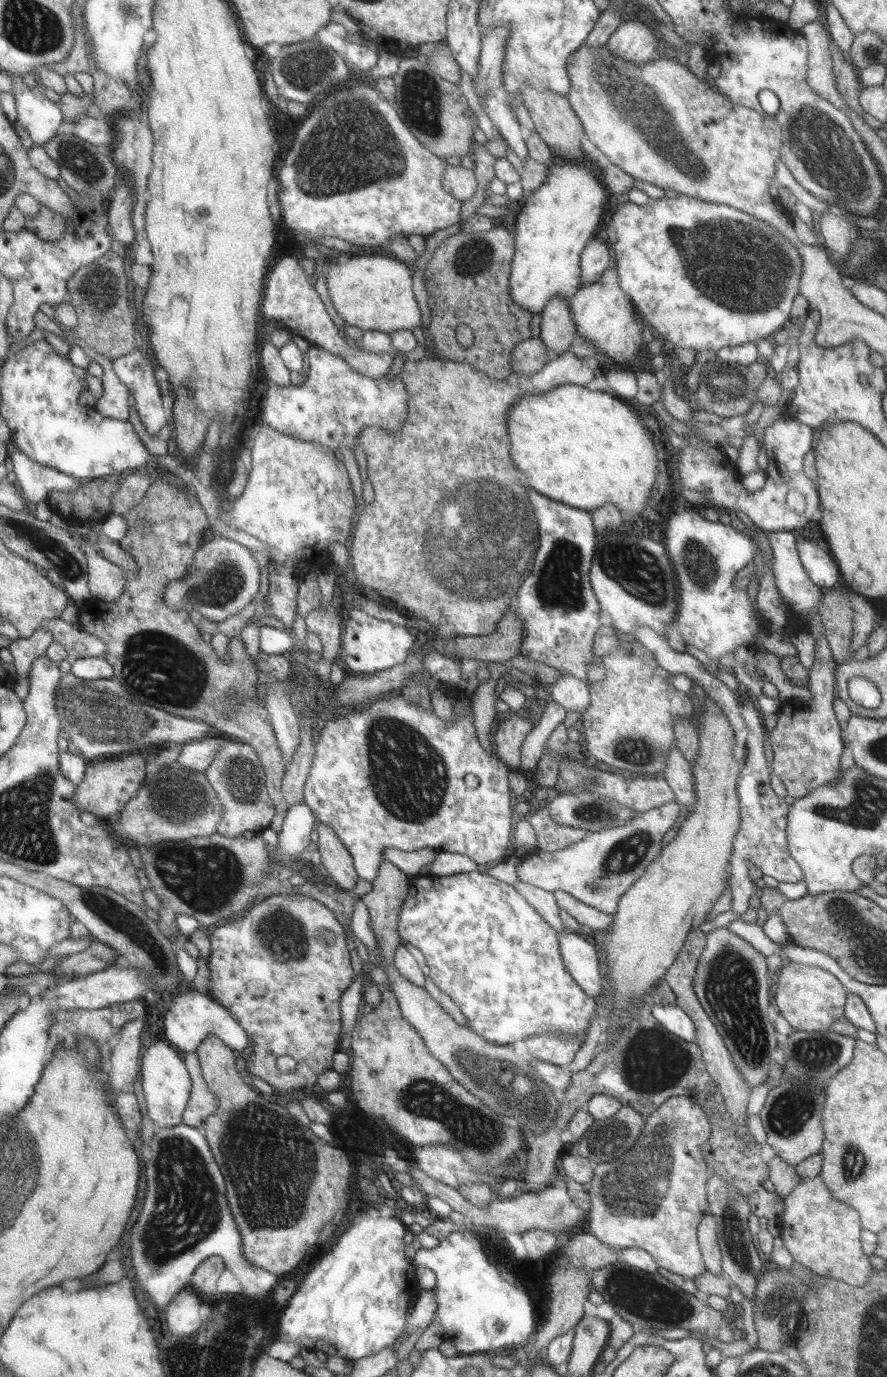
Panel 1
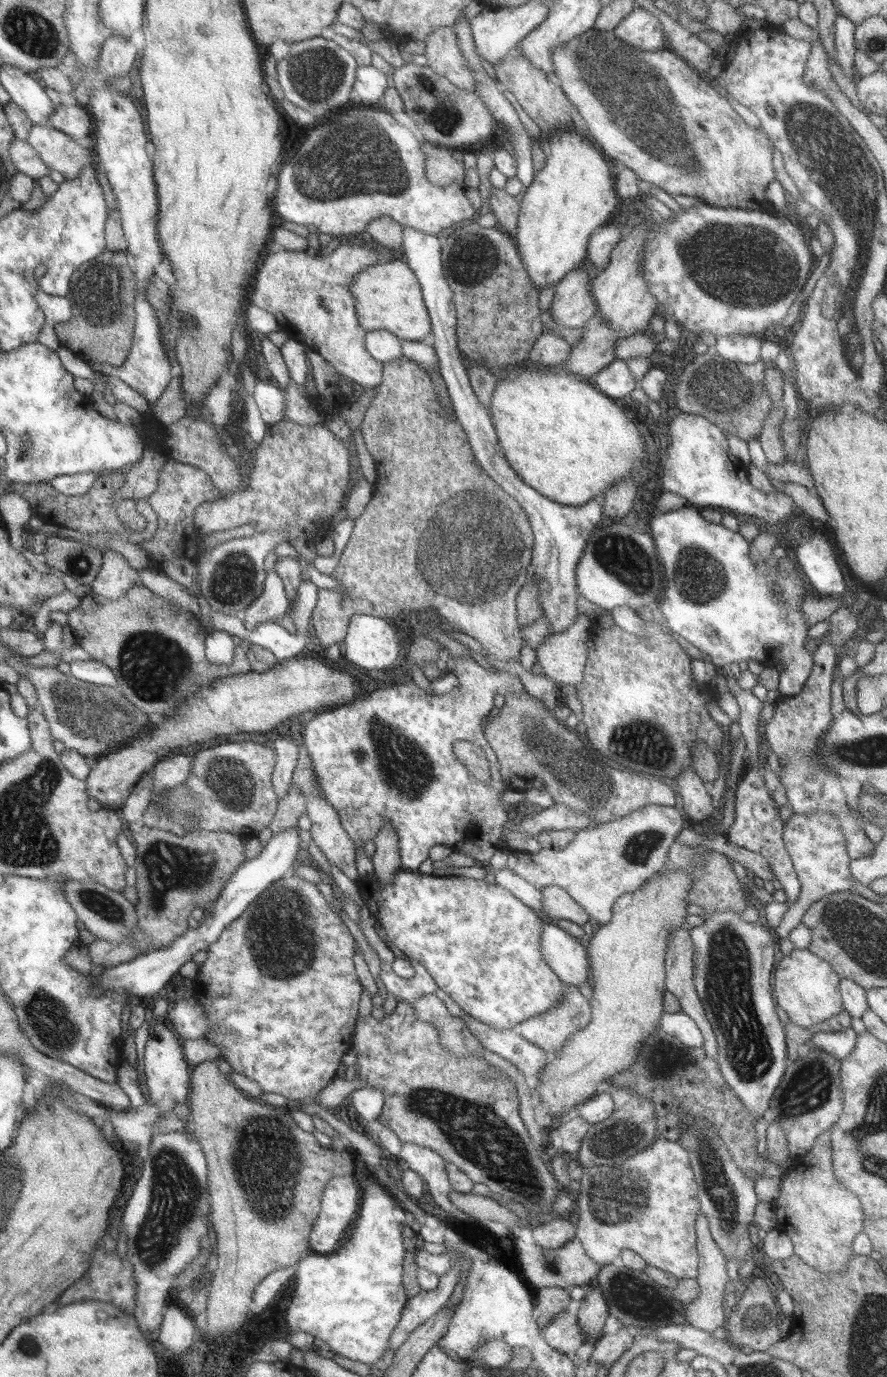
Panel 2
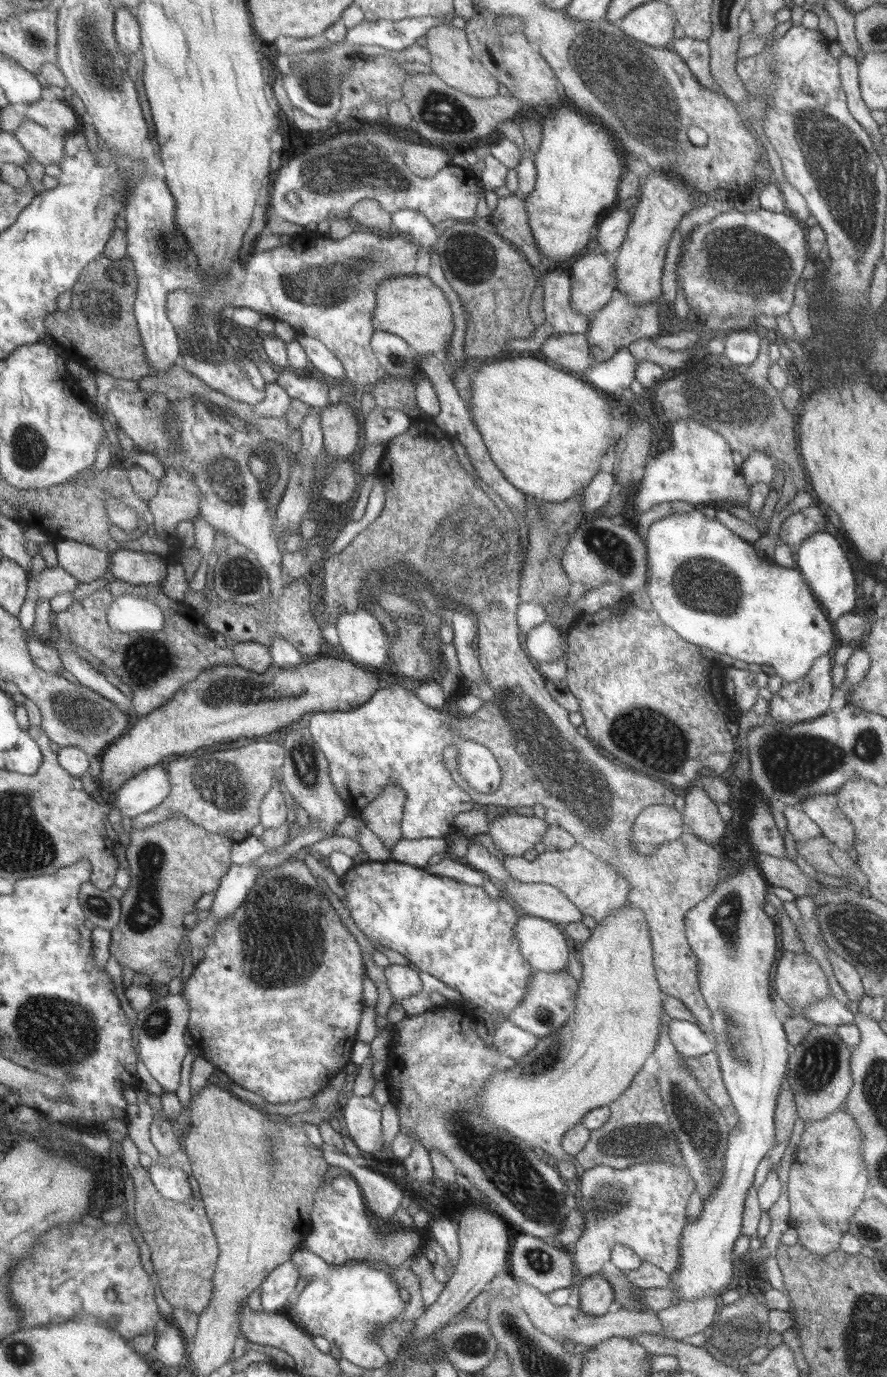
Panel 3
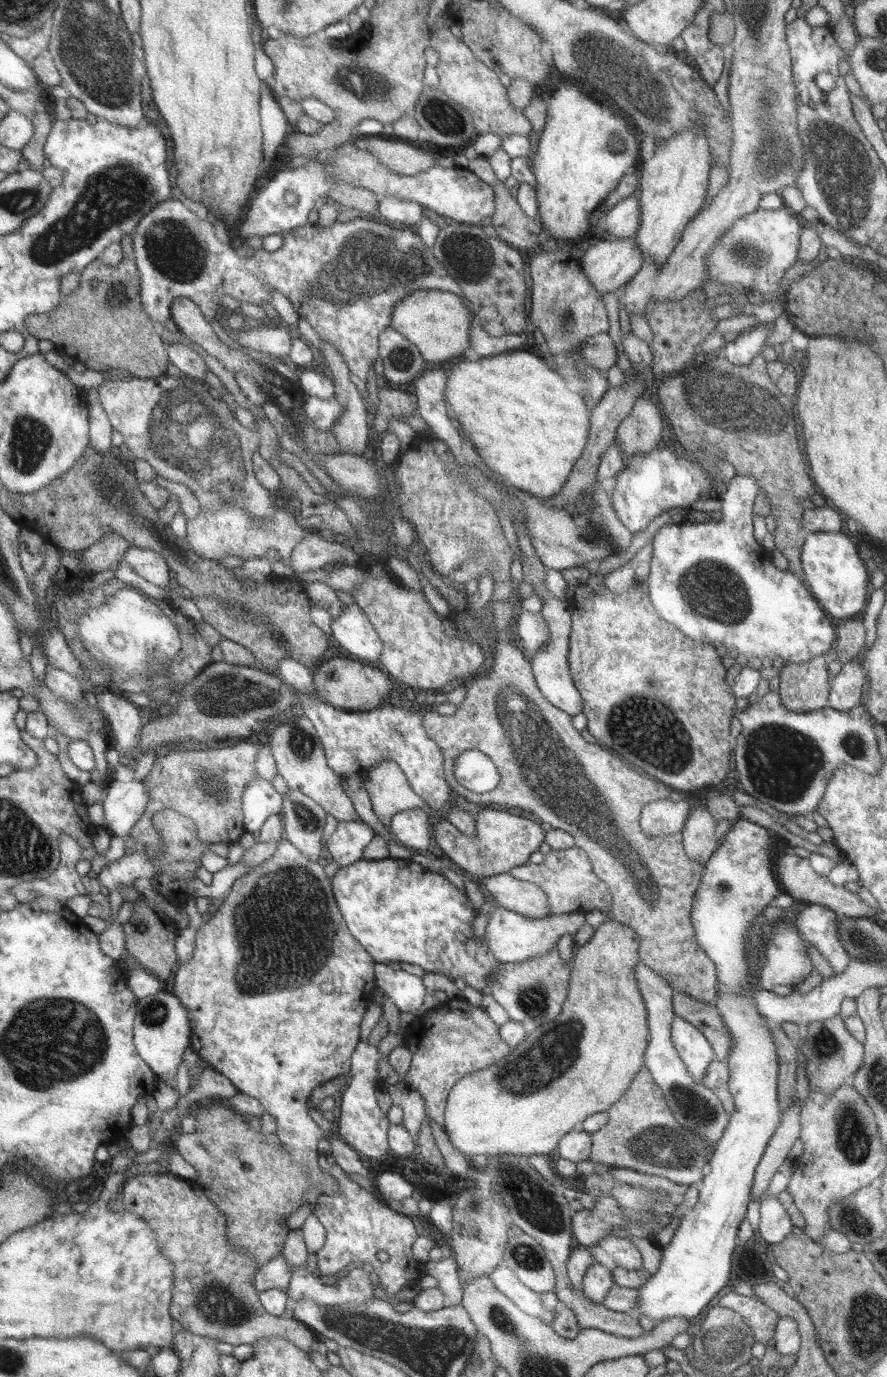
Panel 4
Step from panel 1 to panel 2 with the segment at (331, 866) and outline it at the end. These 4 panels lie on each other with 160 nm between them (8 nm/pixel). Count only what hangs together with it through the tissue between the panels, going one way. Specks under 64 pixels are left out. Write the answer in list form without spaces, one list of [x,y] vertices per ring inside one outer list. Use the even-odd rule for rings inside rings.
[[[300,740],[298,743],[298,765],[294,768],[292,783],[294,786],[298,786],[298,790],[302,792],[302,796],[306,799],[305,814],[312,821],[311,836],[316,846],[320,848],[331,864],[337,866],[348,878],[356,881],[360,876],[355,863],[357,852],[355,842],[344,831],[342,823],[340,823],[341,819],[338,816],[338,811],[332,808],[332,805],[323,797],[324,793],[318,787],[318,779],[316,779],[316,773],[314,773],[314,761],[310,758],[306,745],[304,745],[304,742],[300,742]]]

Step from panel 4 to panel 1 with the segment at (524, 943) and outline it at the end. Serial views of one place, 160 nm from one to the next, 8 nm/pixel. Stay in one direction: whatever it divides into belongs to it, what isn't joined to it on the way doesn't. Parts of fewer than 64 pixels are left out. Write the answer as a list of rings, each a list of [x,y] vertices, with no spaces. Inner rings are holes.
[[[563,932],[559,934],[560,952],[562,953],[563,963],[566,965],[568,972],[572,978],[582,987],[582,990],[591,997],[597,999],[602,998],[604,989],[602,984],[606,982],[600,974],[600,962],[598,962],[598,950],[585,940],[585,935],[574,932]]]

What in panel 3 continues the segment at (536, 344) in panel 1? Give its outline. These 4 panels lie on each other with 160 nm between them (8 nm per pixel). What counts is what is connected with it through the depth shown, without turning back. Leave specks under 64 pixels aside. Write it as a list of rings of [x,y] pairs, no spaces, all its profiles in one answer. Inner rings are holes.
[[[585,334],[551,335],[540,346],[539,352],[551,365],[580,376],[587,373],[594,364]]]

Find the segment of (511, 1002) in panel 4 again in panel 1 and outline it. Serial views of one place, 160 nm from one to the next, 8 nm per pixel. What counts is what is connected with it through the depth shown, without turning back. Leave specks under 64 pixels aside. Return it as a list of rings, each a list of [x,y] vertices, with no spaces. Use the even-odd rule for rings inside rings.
[[[544,1034],[526,1040],[531,1057],[558,1066],[572,1062],[574,1055],[584,1043],[584,1037],[568,1037],[568,1035]]]

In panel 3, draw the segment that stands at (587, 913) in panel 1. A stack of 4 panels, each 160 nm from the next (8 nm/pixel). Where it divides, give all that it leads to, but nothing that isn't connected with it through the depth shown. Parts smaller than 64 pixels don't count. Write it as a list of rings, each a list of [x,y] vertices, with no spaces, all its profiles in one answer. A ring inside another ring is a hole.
[[[511,880],[500,886],[501,894],[512,900],[518,911],[553,923],[580,922],[584,915],[560,890],[540,883]]]

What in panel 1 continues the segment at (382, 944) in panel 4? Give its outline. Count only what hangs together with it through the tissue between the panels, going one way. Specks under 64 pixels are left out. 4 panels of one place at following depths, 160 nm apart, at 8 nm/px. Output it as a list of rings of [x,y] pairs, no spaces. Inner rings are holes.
[[[474,871],[464,874],[452,874],[450,876],[431,876],[430,874],[412,875],[408,881],[408,895],[404,899],[400,909],[398,932],[402,944],[412,944],[419,948],[425,954],[426,964],[430,967],[429,977],[437,984],[453,1001],[459,1005],[460,1012],[464,1012],[465,1019],[469,1030],[482,1036],[486,1041],[496,1045],[513,1045],[518,1041],[538,1037],[538,1035],[568,1035],[568,1037],[587,1036],[590,1020],[597,1014],[596,999],[586,994],[582,987],[572,978],[566,965],[562,960],[560,952],[559,934],[550,926],[543,915],[538,912],[539,906],[532,906],[524,900],[524,896],[517,892],[512,885],[501,882],[501,879],[494,878],[493,875]]]

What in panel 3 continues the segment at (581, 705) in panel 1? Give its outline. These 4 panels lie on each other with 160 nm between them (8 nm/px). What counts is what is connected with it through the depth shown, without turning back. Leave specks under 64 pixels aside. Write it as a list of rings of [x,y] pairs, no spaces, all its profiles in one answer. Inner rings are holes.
[[[550,620],[532,628],[527,634],[526,646],[530,656],[539,663],[554,662],[564,656],[562,632]]]

